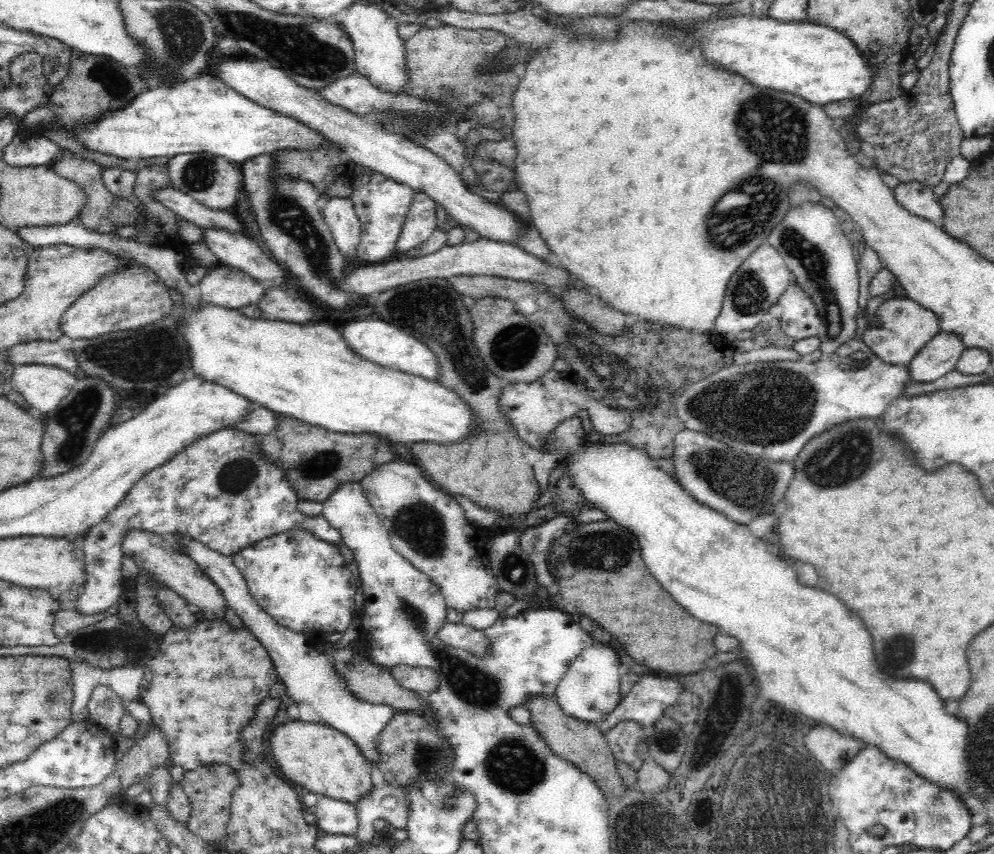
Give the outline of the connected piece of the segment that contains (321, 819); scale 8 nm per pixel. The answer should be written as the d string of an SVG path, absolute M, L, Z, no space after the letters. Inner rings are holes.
M320 795L314 808L320 831L326 834L356 835L358 820L354 805Z

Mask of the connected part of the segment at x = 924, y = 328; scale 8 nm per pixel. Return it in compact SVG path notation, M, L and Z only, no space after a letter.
M893 296L882 302L874 315L869 316L868 323L862 340L878 359L892 365L908 366L919 350L941 332L938 316L934 312L920 307L914 300L904 296Z

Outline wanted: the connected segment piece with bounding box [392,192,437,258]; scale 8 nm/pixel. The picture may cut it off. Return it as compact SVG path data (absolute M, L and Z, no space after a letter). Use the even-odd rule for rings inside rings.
M415 193L392 258L403 257L408 250L416 248L430 238L436 230L436 206L426 193Z

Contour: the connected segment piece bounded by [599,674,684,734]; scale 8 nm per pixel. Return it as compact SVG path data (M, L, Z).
M644 674L607 715L606 721L599 727L600 732L608 732L620 720L637 722L649 730L663 717L670 704L680 701L683 691L683 684L676 680Z

